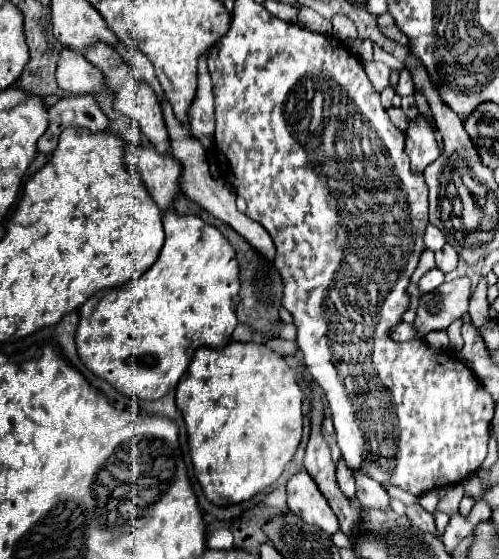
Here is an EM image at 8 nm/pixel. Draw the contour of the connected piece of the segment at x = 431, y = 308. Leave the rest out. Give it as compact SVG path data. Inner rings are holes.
M458 277L442 283L438 289L422 295L414 329L428 335L434 329L446 329L454 319L466 315L472 295L472 283L468 277Z

